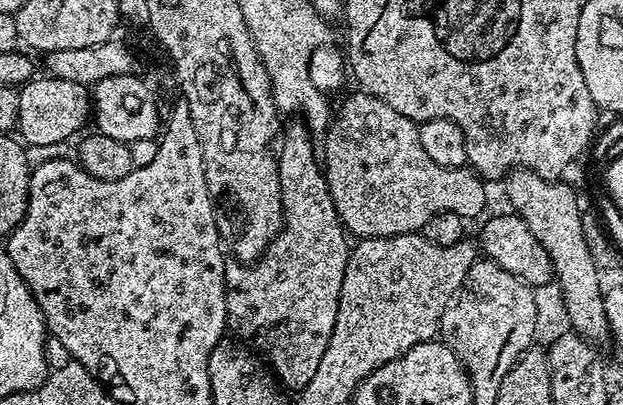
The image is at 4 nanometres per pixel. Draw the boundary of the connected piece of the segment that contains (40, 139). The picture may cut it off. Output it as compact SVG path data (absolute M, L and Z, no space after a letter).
M48 75L34 76L20 86L16 132L26 146L38 145L45 149L48 145L57 145L60 141L67 140L68 137L76 138L82 132L80 129L85 124L90 124L90 121L91 93L86 86Z

